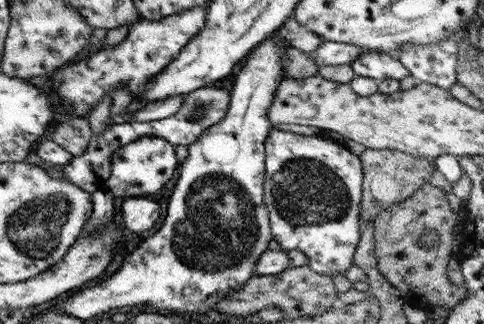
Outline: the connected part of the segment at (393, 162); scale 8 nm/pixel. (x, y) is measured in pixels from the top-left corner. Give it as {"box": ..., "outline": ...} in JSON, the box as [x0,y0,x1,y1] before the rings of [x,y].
{"box":[359,149,433,221],"outline":[[[365,149],[359,154],[362,165],[360,220],[373,221],[376,215],[392,204],[408,199],[422,185],[428,184],[433,160],[415,157],[405,152],[390,149]]]}

